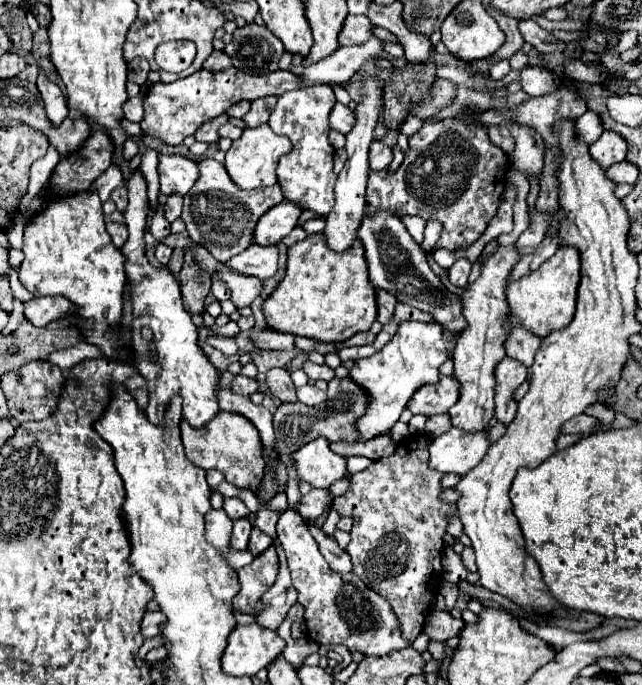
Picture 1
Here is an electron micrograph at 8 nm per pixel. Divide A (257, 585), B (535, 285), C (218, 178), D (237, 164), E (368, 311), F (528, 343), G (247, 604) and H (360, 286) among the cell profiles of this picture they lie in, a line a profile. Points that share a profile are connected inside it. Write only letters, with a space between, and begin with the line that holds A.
A G
B
C
D
E H
F

